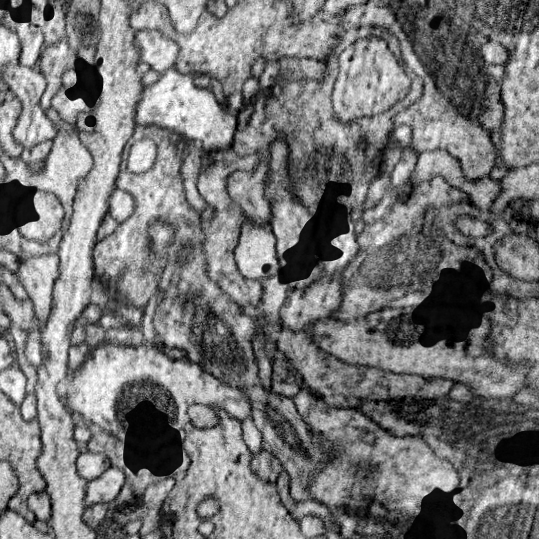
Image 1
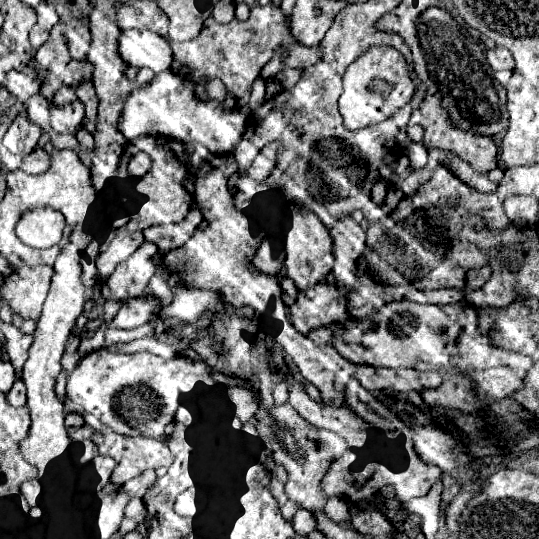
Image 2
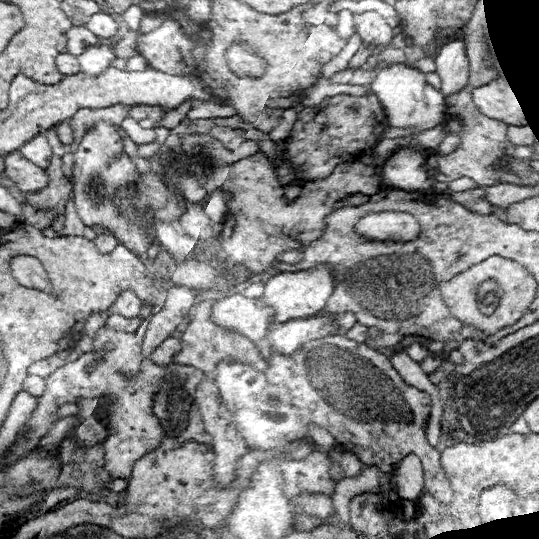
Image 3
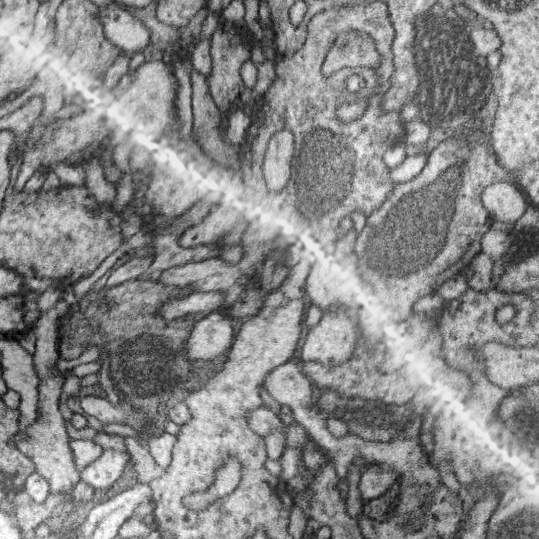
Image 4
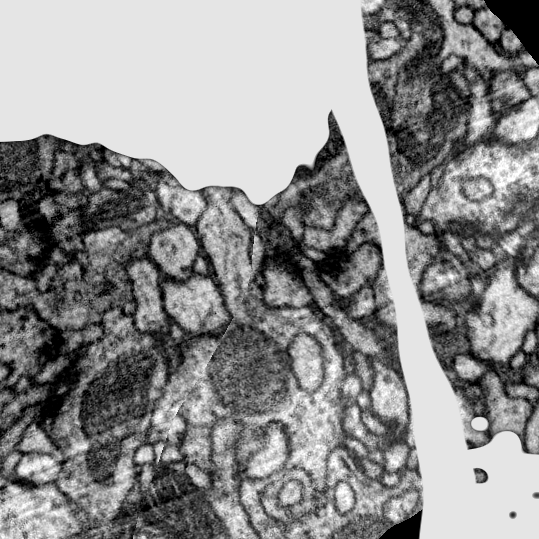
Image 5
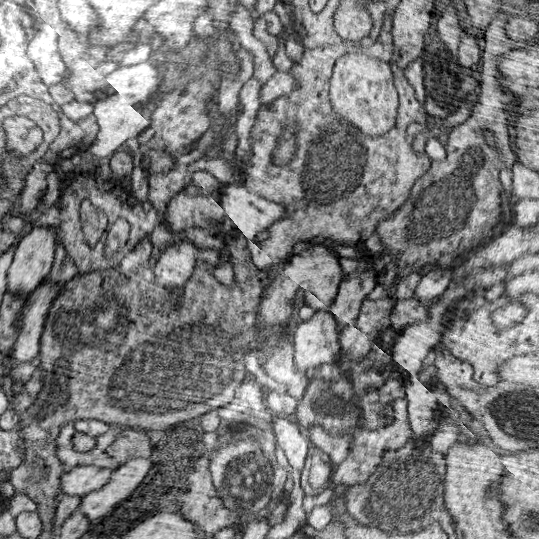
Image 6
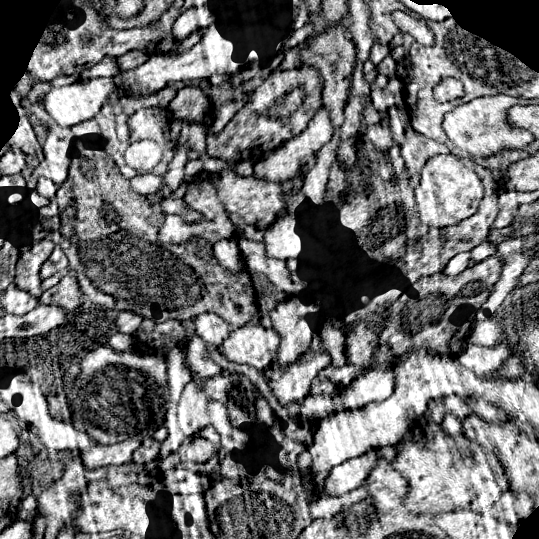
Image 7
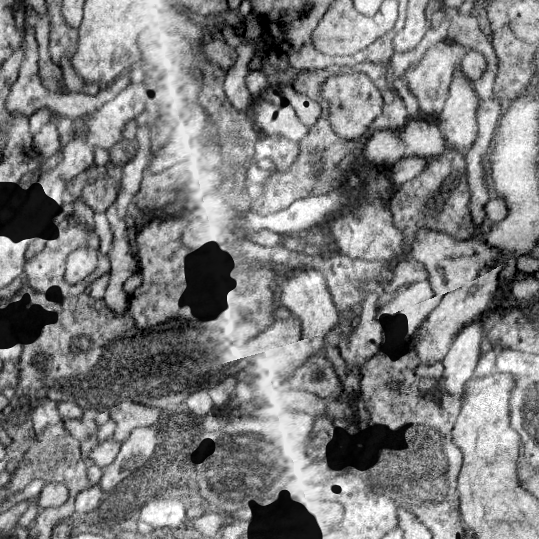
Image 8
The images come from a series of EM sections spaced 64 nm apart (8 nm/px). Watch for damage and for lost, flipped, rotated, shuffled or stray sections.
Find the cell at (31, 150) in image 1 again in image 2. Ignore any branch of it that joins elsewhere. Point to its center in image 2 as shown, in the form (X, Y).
(38, 163)

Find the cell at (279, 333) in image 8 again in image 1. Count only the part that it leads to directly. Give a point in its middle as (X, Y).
(302, 307)

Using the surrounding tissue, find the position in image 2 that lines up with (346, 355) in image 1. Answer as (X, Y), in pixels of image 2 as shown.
(349, 352)

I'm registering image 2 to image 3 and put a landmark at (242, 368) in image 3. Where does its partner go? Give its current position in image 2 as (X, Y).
(361, 339)

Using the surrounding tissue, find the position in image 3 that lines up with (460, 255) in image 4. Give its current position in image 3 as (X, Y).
(357, 443)

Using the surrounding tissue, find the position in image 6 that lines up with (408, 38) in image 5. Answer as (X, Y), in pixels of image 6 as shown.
(67, 429)

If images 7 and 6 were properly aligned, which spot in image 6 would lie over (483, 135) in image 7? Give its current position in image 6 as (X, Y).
(363, 15)

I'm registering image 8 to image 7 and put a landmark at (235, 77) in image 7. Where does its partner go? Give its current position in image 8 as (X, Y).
(119, 148)

